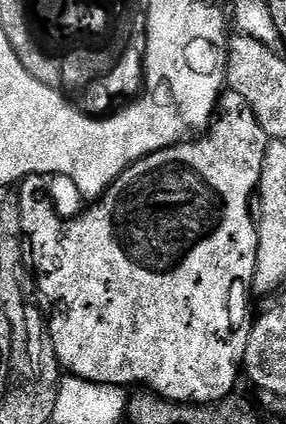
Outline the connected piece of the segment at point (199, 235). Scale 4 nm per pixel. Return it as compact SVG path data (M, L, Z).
M226 90L218 97L214 119L210 121L205 134L137 160L128 170L124 170L124 174L114 179L104 195L93 201L83 216L78 216L75 220L61 220L50 209L49 202L42 200L33 179L21 181L16 199L22 215L22 234L28 245L28 260L33 271L38 271L38 288L42 291L43 298L54 304L54 309L50 312L51 320L50 316L48 320L50 345L54 348L59 365L69 375L97 384L143 384L146 387L143 389L175 404L214 406L235 391L234 383L237 382L238 372L240 376L240 369L246 359L246 339L250 337L248 320L246 324L246 303L250 300L258 257L258 225L252 215L252 201L262 177L267 143L266 131L260 126L248 102L244 102L240 94Z

